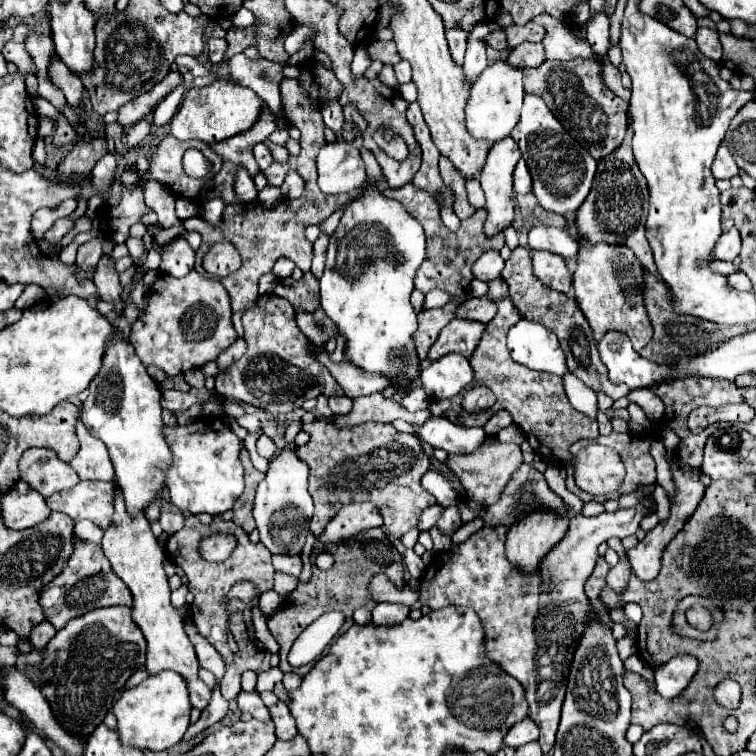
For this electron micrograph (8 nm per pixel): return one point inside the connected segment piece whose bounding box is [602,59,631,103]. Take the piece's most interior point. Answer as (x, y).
(611, 75)

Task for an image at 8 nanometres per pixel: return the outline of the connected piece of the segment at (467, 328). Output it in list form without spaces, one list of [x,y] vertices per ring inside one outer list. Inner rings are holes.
[[[452,319],[452,323],[448,323],[436,343],[430,347],[428,359],[436,361],[448,353],[460,353],[466,359],[472,355],[472,351],[476,349],[482,333],[484,333],[486,323],[476,323],[470,319]]]

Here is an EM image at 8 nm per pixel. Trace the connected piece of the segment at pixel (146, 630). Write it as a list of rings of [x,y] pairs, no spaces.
[[[116,491],[114,519],[112,519],[110,529],[104,533],[102,551],[112,565],[112,571],[126,583],[126,587],[130,589],[130,593],[134,597],[132,619],[142,629],[142,633],[148,641],[148,661],[146,661],[148,673],[156,675],[156,673],[166,671],[166,669],[182,673],[182,677],[186,679],[188,689],[190,689],[192,705],[202,711],[208,705],[212,692],[198,679],[198,667],[196,667],[198,659],[196,659],[192,643],[188,641],[188,637],[184,633],[184,627],[182,627],[184,619],[182,619],[180,611],[174,609],[170,603],[168,577],[166,577],[164,567],[162,567],[166,553],[164,553],[162,545],[158,545],[156,537],[152,535],[148,519],[144,515],[138,515],[136,519],[132,519],[126,513],[124,499],[122,499],[120,491]]]

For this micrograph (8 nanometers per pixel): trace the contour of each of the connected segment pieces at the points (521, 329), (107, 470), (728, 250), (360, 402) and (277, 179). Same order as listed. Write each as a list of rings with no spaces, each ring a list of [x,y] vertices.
[[[520,319],[507,333],[507,346],[514,361],[528,369],[554,375],[568,373],[566,357],[556,335],[540,323]]]
[[[78,421],[76,431],[78,431],[78,439],[80,439],[80,451],[70,461],[74,471],[80,475],[80,479],[112,481],[114,479],[112,463],[108,459],[108,449],[104,447],[104,443],[100,443],[100,439],[96,439],[96,437],[88,435],[82,421]]]
[[[732,227],[730,231],[724,231],[716,243],[714,249],[714,257],[722,259],[722,261],[734,261],[740,253],[740,231],[736,231],[736,227]]]
[[[374,393],[368,397],[354,399],[352,412],[347,415],[334,416],[332,422],[336,427],[346,425],[358,425],[366,421],[380,421],[380,423],[392,423],[396,419],[404,419],[410,425],[422,425],[430,417],[430,411],[416,411],[410,413],[404,407],[400,407],[394,399],[382,397],[382,393]]]
[[[290,157],[288,161],[284,161],[284,163],[274,161],[274,163],[264,171],[268,185],[280,187],[280,185],[282,185],[282,181],[284,181],[284,177],[286,177],[286,173],[288,173],[292,167],[296,167],[296,163],[292,163],[292,157]]]

